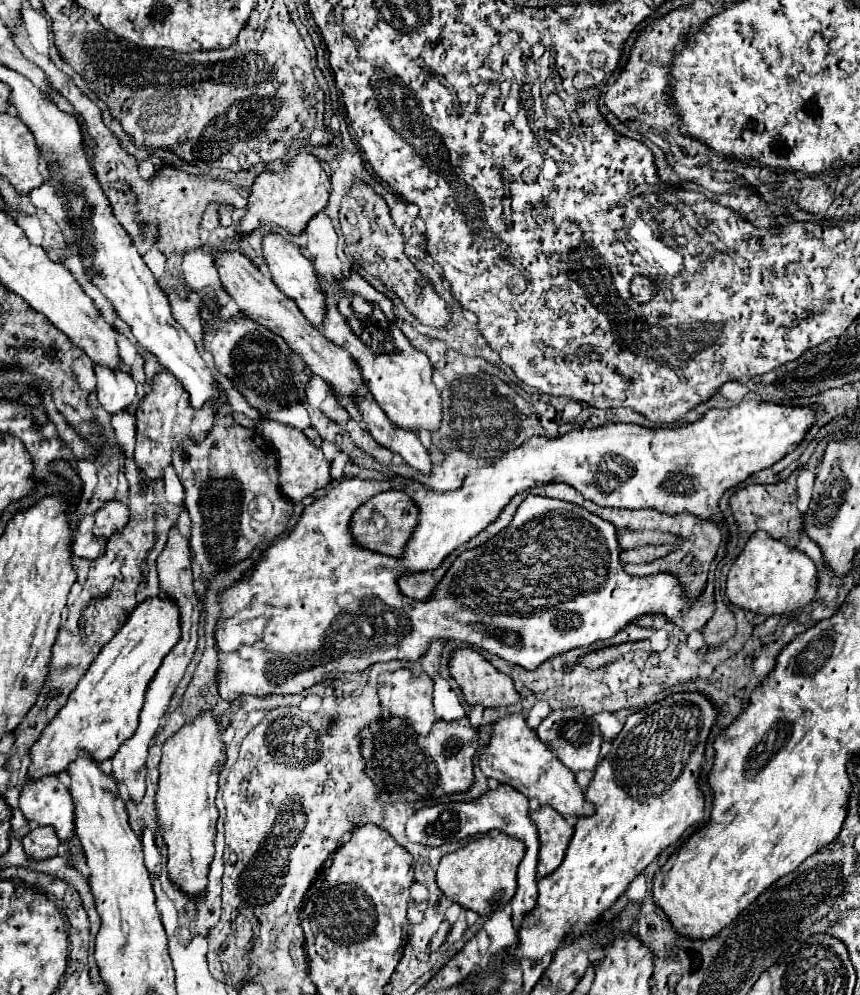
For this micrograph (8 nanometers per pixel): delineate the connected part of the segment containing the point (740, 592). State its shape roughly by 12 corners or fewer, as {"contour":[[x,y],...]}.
{"contour":[[756,531],[730,567],[732,605],[770,617],[814,599],[806,553]]}

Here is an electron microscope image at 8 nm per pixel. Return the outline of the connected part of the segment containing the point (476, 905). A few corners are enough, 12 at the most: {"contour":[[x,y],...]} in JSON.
{"contour":[[484,835],[440,859],[448,901],[492,915],[516,893],[524,843]]}

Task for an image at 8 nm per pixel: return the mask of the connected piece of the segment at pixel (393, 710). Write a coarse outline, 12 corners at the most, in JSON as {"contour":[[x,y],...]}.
{"contour":[[398,669],[378,677],[380,703],[420,735],[436,721],[434,681]]}

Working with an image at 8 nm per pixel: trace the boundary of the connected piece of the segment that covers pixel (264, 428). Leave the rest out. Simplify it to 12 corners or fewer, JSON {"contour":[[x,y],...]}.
{"contour":[[256,427],[278,451],[280,489],[300,503],[332,481],[330,461],[300,429]]}

